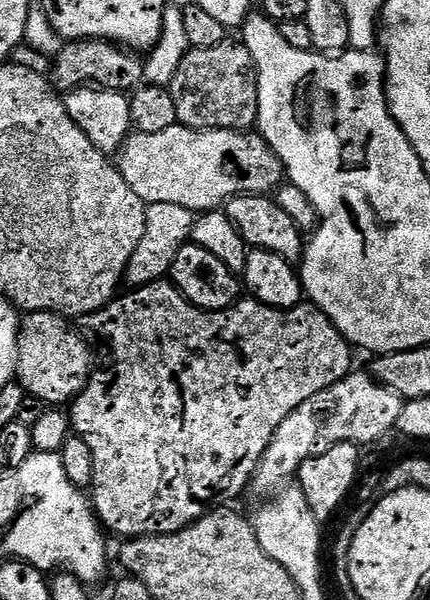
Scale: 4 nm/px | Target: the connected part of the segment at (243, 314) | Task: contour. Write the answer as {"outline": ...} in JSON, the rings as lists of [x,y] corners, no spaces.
{"outline":[[[161,281],[159,283],[151,283],[145,287],[137,287],[127,292],[129,295],[121,294],[119,297],[112,299],[111,303],[96,311],[91,315],[86,315],[82,319],[82,334],[85,340],[93,341],[97,339],[102,346],[108,347],[108,364],[105,367],[97,366],[92,374],[88,376],[88,386],[82,389],[82,393],[77,395],[70,404],[70,418],[72,421],[72,429],[75,438],[86,441],[86,445],[90,445],[90,453],[94,453],[94,481],[90,488],[90,502],[95,510],[97,520],[102,524],[105,532],[111,533],[113,531],[116,535],[121,535],[121,540],[127,541],[130,539],[141,539],[147,535],[169,535],[175,531],[180,531],[184,527],[189,527],[196,520],[204,515],[207,515],[210,508],[220,509],[228,503],[231,499],[236,499],[245,490],[249,490],[252,476],[255,475],[258,465],[262,461],[262,457],[266,453],[266,449],[270,445],[270,441],[274,437],[274,433],[278,433],[278,425],[282,425],[282,421],[286,421],[286,417],[290,417],[290,413],[294,413],[304,403],[312,403],[315,400],[315,395],[331,392],[332,386],[335,383],[341,383],[348,374],[353,370],[352,354],[353,348],[350,346],[347,339],[339,331],[332,322],[326,317],[326,313],[322,313],[319,307],[313,305],[311,302],[301,302],[299,307],[291,307],[289,311],[280,311],[276,307],[268,307],[265,303],[259,303],[257,299],[251,297],[244,297],[237,301],[232,307],[226,308],[225,311],[203,311],[202,308],[194,306],[193,303],[188,302],[171,282]]]}

